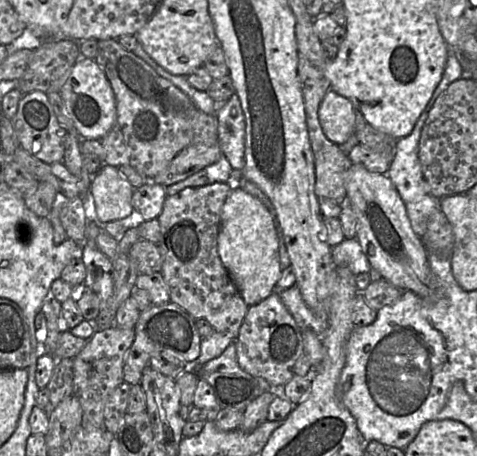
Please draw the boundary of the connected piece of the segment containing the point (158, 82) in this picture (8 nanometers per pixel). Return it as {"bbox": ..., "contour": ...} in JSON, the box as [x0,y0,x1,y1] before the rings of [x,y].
{"bbox":[96,39,198,178],"contour":[[[116,39],[98,41],[96,63],[102,68],[115,94],[117,119],[110,131],[101,139],[106,155],[106,165],[115,167],[131,166],[146,178],[154,178],[192,140],[192,119],[198,108],[182,90],[169,80],[161,77],[149,64],[124,49]]]}

